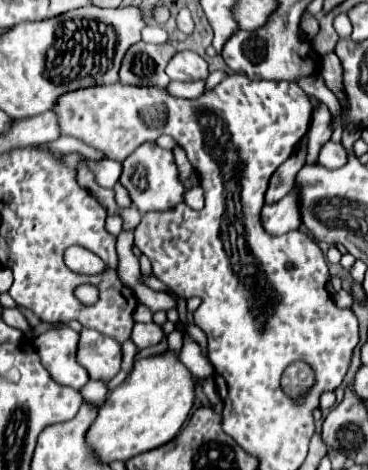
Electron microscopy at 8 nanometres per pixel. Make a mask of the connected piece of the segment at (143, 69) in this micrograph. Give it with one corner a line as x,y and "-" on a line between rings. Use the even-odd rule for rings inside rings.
135,43
123,57
119,79
125,85
143,85
143,87
165,87
169,85
169,77
165,75
165,65
175,55
175,47
169,43
149,45

